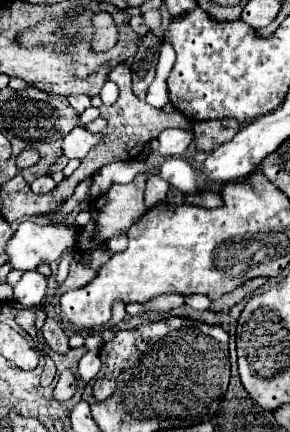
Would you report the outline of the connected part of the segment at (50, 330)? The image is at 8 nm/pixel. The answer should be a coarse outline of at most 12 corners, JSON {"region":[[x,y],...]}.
{"region":[[46,318],[42,336],[52,350],[68,350],[68,336],[58,320]]}

